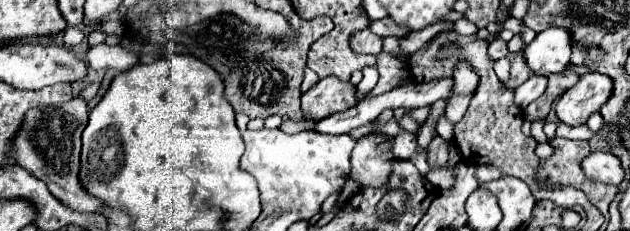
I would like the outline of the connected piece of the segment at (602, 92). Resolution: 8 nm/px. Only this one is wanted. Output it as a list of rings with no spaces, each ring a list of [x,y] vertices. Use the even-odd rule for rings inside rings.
[[[582,74],[574,86],[570,86],[556,104],[556,116],[568,126],[580,126],[588,120],[592,112],[612,94],[612,80],[602,74]]]

